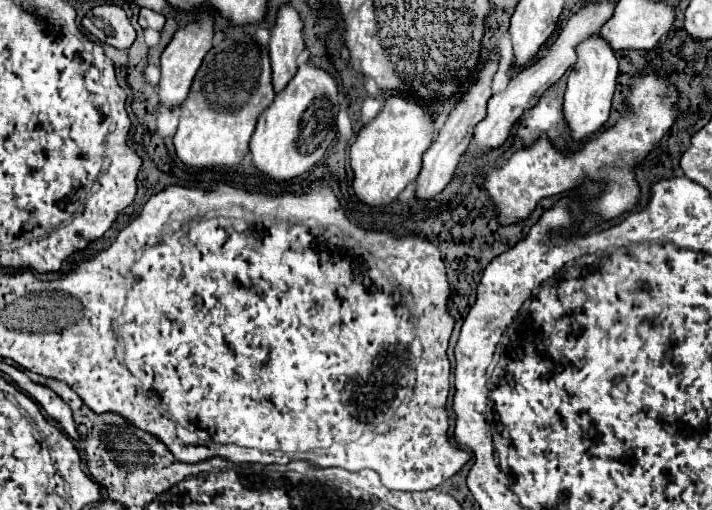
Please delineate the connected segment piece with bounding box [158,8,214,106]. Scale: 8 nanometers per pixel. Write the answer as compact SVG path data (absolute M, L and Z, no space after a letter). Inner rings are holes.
M208 8L196 14L196 20L178 28L170 44L164 48L162 58L160 58L160 68L162 68L162 78L158 82L160 86L160 102L168 106L180 106L192 86L192 80L206 56L206 52L212 48L212 38L214 38L214 18Z

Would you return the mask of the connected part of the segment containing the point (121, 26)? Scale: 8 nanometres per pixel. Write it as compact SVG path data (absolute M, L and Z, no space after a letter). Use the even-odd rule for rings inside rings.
M102 4L92 8L84 16L82 26L102 44L114 48L130 48L136 40L136 30L130 24L126 12L114 4Z

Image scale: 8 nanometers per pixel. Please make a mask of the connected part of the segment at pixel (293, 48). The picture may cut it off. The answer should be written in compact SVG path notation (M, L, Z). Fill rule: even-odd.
M282 4L276 14L276 26L270 32L270 60L272 60L272 82L274 90L280 92L296 74L296 58L304 48L302 20L298 12Z

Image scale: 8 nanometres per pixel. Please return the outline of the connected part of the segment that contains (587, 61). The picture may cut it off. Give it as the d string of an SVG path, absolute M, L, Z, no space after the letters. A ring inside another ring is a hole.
M592 34L584 42L580 42L576 46L576 54L578 54L578 60L566 80L568 86L566 86L566 96L564 96L564 116L572 130L572 138L582 140L598 132L602 124L608 120L610 102L616 90L618 60L610 44L606 44L606 40L598 34Z

